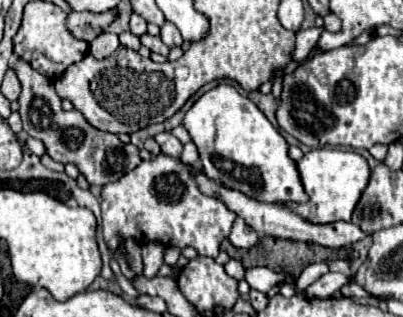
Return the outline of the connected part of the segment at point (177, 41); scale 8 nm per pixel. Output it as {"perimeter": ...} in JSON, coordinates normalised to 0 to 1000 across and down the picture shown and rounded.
{"perimeter":[[[409,69],[409,76],[400,82],[400,126],[404,126],[419,151],[449,145],[449,139],[454,139],[449,101],[439,101],[439,82],[424,76],[424,69]]]}

